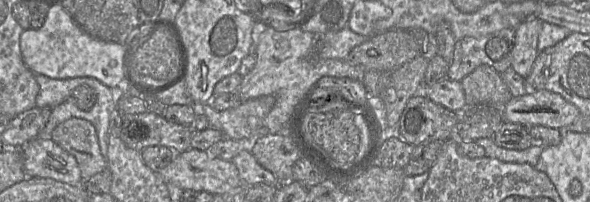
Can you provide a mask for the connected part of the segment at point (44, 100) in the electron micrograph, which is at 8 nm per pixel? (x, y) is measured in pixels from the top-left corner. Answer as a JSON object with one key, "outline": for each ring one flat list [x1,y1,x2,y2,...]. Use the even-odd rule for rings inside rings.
{"outline":[[35,74,35,80,39,86,39,93,36,97,36,106,39,108,54,107,62,104,79,85,88,85,84,77,69,79,52,79,41,74]]}

